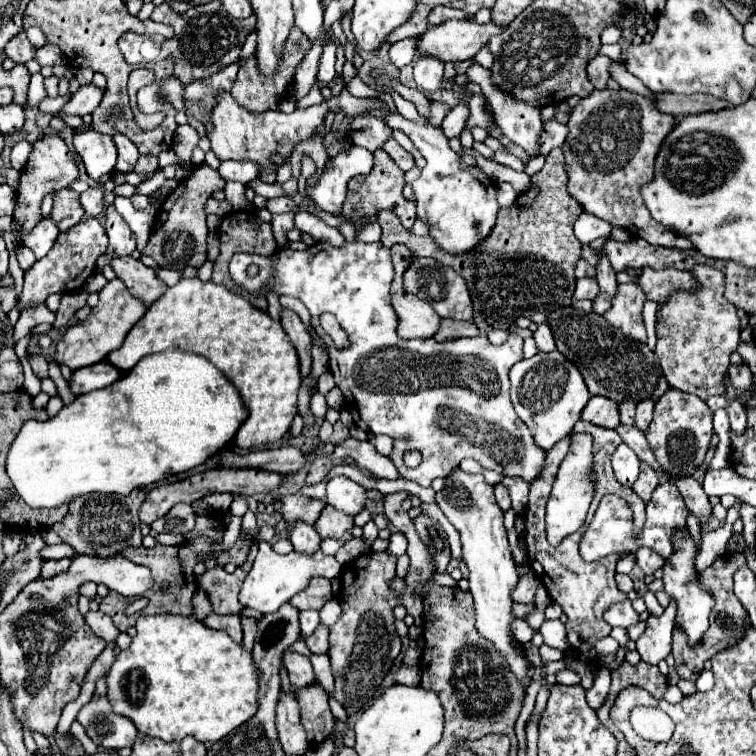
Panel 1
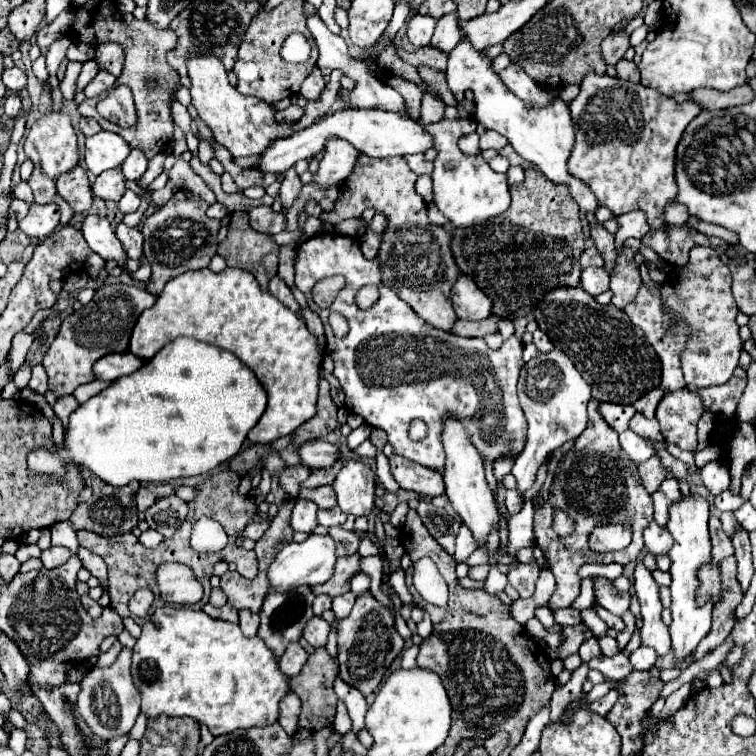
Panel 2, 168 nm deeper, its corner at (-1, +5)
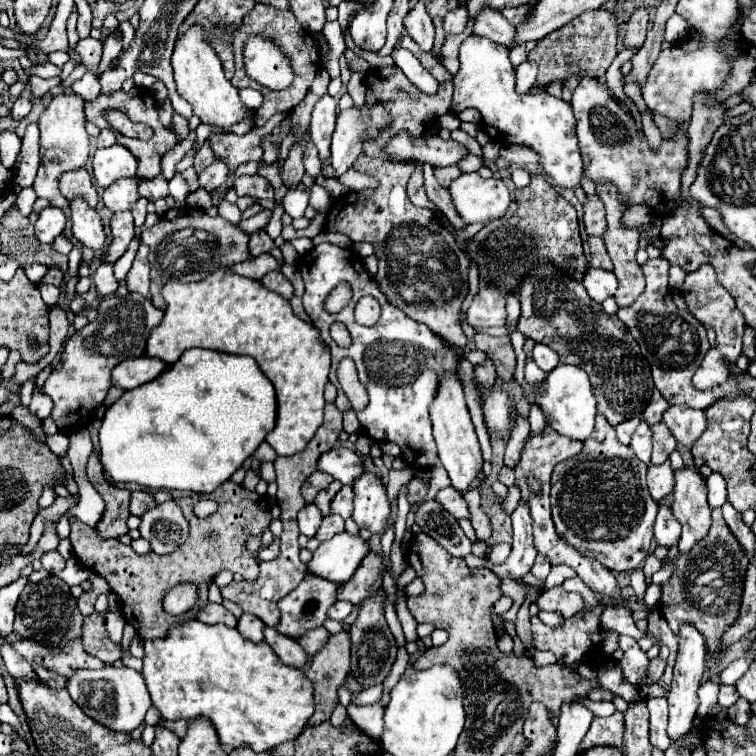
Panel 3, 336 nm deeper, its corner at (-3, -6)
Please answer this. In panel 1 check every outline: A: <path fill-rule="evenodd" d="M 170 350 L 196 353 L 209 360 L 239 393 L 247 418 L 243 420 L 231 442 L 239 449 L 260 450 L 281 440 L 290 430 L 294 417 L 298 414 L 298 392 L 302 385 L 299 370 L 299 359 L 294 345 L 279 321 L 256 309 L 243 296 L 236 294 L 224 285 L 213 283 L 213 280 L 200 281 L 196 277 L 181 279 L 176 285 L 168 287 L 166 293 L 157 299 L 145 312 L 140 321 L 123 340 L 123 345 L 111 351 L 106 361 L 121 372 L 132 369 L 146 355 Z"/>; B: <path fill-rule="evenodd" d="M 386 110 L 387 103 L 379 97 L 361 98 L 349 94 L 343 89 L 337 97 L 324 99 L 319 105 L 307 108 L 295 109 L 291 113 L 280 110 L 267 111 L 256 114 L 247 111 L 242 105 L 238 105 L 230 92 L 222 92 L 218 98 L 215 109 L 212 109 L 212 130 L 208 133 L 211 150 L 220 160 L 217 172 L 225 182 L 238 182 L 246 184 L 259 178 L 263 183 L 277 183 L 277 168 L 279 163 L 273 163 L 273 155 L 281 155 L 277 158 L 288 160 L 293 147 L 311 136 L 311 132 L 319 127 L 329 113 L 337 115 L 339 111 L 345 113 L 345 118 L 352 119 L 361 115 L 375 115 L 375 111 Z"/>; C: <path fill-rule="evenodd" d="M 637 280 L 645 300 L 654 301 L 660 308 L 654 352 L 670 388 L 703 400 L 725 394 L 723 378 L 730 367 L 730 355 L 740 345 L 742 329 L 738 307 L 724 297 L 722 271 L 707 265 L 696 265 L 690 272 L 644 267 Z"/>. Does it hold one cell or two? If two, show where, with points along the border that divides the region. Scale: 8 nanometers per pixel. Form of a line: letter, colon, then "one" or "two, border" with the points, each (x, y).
A: one
B: two, border (220, 160), (252, 161), (259, 166), (258, 177)
C: two, border (690, 272), (700, 285), (700, 288), (697, 291), (678, 291), (659, 307)

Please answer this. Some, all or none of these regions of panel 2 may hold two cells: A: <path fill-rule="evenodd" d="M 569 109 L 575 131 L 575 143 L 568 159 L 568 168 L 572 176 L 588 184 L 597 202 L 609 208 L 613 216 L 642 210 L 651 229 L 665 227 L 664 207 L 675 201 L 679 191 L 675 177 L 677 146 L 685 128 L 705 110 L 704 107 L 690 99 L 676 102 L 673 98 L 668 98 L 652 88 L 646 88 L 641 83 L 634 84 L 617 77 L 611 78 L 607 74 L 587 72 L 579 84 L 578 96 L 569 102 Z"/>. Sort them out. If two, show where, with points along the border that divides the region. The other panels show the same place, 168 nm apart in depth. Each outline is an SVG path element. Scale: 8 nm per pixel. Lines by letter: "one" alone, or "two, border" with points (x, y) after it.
A: one

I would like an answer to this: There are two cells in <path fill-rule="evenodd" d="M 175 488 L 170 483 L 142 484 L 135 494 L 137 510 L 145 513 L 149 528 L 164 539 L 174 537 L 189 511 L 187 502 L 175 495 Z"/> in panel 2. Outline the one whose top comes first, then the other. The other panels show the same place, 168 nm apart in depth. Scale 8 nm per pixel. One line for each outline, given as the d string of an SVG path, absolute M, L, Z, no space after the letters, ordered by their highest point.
M170 483L142 484L135 494L135 504L138 511L146 513L157 500L175 495L175 486Z
M176 495L157 500L145 513L145 520L150 529L156 530L164 539L174 534L184 523L189 507L186 501Z

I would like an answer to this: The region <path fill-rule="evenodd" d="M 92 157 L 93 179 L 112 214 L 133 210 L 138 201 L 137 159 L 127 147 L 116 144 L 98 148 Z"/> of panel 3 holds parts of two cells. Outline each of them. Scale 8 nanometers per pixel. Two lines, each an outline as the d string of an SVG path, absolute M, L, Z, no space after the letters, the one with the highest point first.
M116 144L98 148L92 157L93 179L96 187L102 190L117 179L137 178L137 159L127 147Z
M137 178L117 179L101 190L100 197L112 214L133 210L139 199Z

